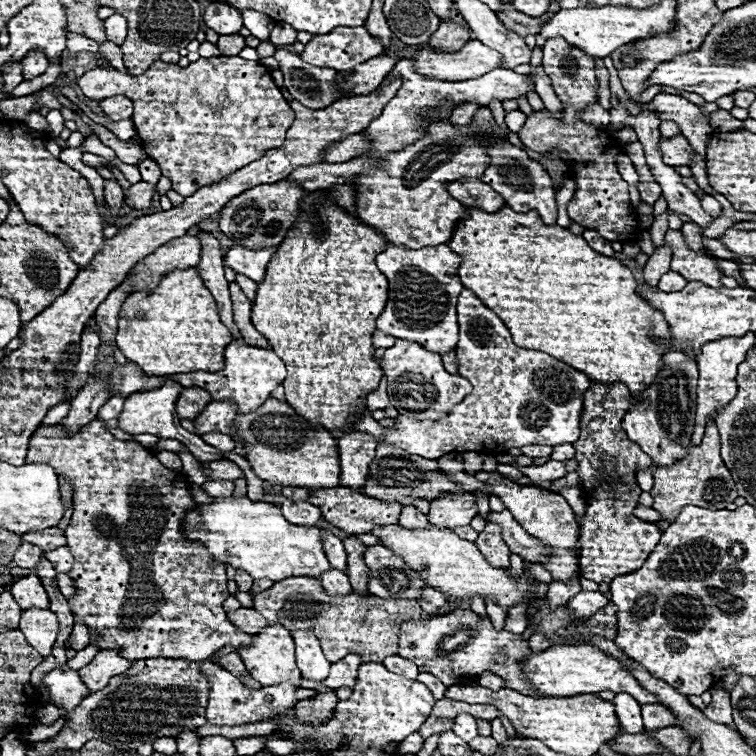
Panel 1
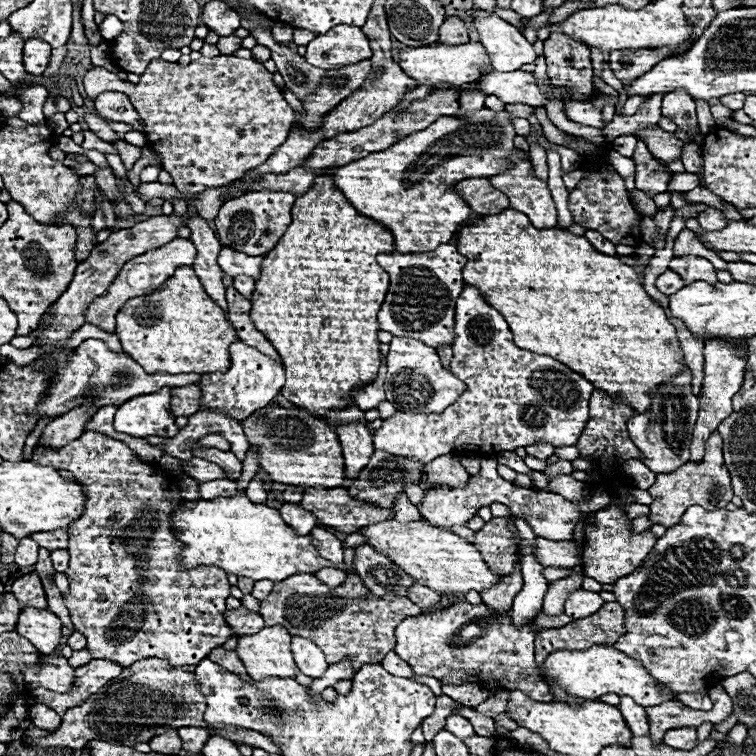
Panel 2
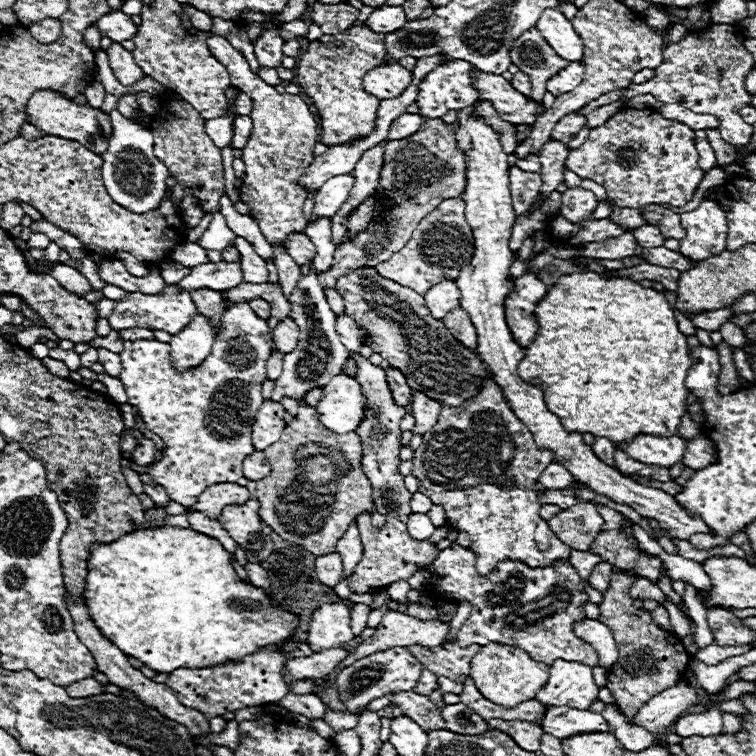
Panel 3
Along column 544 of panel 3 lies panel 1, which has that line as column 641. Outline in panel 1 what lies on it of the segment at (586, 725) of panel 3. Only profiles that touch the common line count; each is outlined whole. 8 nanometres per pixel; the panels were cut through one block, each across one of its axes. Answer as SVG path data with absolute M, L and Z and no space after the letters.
M624 692L616 694L614 706L616 706L616 716L618 716L624 732L630 732L630 734L644 732L640 704L630 694L624 694Z

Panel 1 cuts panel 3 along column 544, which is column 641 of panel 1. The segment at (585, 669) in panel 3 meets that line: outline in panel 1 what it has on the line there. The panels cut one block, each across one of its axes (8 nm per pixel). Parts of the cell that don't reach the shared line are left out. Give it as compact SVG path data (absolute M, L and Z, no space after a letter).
M592 644L554 646L540 654L532 654L530 658L524 660L524 674L528 676L530 684L536 686L546 696L566 698L566 696L598 694L602 690L612 690L616 694L628 692L640 704L658 704L658 698L646 692L646 688L642 688L642 684L638 684L638 680L630 676L630 668L626 668L626 664L606 656L606 652L602 652L600 648L594 648Z

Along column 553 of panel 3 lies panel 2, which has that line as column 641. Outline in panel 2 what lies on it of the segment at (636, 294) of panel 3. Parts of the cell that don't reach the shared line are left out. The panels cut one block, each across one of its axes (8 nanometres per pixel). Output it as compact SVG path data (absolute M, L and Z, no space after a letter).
M512 208L500 212L500 214L488 214L488 216L482 216L478 218L474 224L470 226L464 226L456 238L456 248L462 256L466 256L466 266L462 268L462 276L464 276L464 282L468 286L474 286L482 292L484 300L494 308L498 310L512 334L514 334L514 342L516 346L524 348L524 350L530 350L530 352L538 352L538 354L546 354L546 356L552 356L556 358L558 362L566 364L568 368L572 368L574 372L582 374L586 380L590 380L594 384L594 388L600 388L604 392L610 392L610 396L616 396L620 394L622 402L630 404L634 408L634 412L646 412L648 406L650 406L650 392L654 392L654 388L658 388L660 384L664 384L670 376L674 376L674 372L682 370L684 366L684 358L682 358L682 350L680 350L680 342L676 338L676 328L670 324L664 308L654 302L642 288L642 284L638 284L638 276L636 272L626 266L624 262L620 262L616 256L602 256L602 252L596 252L596 248L584 238L584 236L574 236L570 234L568 230L560 230L560 228L546 228L546 230L538 230L532 226L532 222L528 220L526 214L522 212L516 212Z

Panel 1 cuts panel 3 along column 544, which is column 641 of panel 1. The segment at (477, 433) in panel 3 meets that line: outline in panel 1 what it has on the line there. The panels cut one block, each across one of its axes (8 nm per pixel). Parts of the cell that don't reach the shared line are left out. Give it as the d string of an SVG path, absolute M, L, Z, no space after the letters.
M592 382L584 396L584 412L580 418L582 434L574 442L576 460L580 464L580 484L586 492L586 514L582 518L580 536L580 572L584 578L598 584L610 584L616 576L636 572L662 536L654 522L644 522L632 516L642 492L636 484L634 472L638 468L650 468L652 458L630 442L622 430L622 416L630 410L630 406L630 392L624 384L602 386Z

